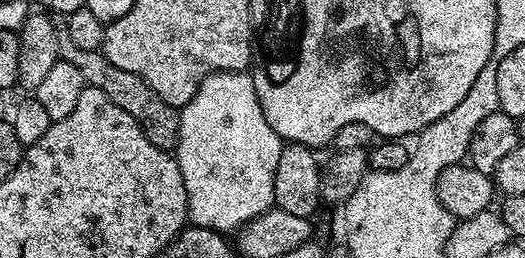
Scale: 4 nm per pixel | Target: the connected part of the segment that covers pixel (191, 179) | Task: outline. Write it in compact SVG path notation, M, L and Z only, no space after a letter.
M244 70L209 74L199 85L195 96L181 107L179 113L178 141L174 147L174 157L184 177L185 194L188 196L187 221L193 227L234 232L273 207L275 172L284 142L264 117L253 77Z

